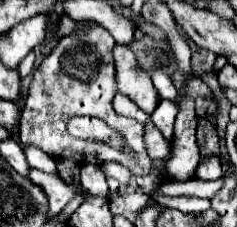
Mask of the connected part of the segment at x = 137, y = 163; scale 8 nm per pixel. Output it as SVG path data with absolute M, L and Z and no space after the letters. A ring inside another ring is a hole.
M99 25L87 33L73 33L59 41L59 45L43 59L43 63L33 73L33 81L29 85L29 93L25 97L25 107L21 113L19 125L19 141L37 145L51 157L59 161L75 161L79 165L103 165L107 161L121 163L133 175L147 175L153 167L151 157L145 149L145 131L139 121L117 115L113 111L111 99L117 93L117 83L113 79L113 45L115 39ZM75 115L95 115L107 121L113 129L125 135L129 147L135 151L135 159L129 159L125 153L111 149L103 143L73 139L65 125L69 117Z

